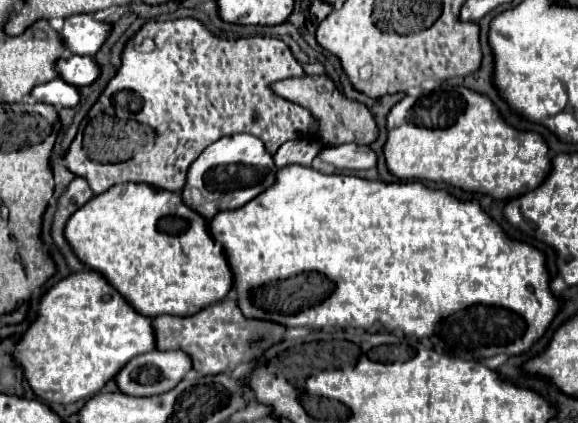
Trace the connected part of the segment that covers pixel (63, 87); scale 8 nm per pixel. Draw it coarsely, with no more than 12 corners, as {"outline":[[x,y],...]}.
{"outline":[[62,79],[38,85],[30,93],[52,107],[74,107],[80,99],[74,85]]}

